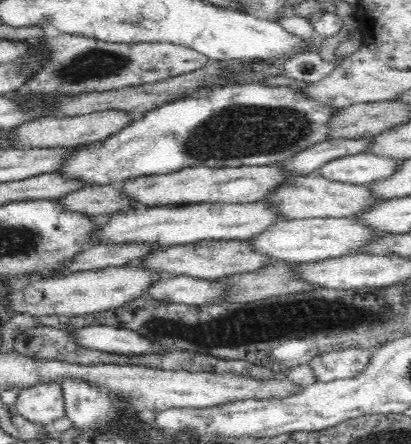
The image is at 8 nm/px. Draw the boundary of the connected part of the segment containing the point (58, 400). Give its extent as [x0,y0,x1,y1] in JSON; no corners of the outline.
[16,381,66,427]

